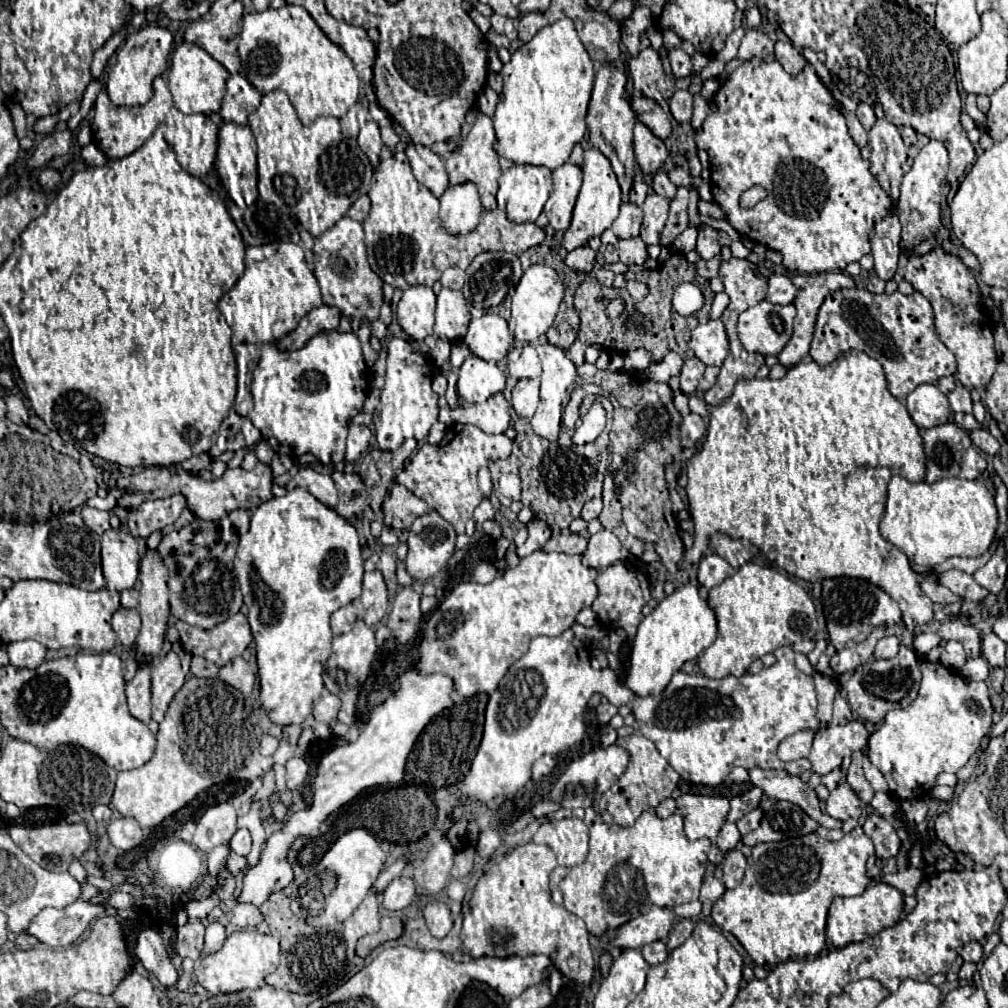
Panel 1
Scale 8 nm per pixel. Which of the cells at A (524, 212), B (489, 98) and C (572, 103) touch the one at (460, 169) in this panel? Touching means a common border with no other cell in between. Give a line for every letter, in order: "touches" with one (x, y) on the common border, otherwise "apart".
A: touches (497, 190)
B: touches (485, 114)
C: touches (494, 139)

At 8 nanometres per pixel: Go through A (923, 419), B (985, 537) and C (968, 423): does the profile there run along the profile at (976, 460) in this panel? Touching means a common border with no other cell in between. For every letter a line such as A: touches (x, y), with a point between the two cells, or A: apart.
A: apart
B: touches (969, 478)
C: apart

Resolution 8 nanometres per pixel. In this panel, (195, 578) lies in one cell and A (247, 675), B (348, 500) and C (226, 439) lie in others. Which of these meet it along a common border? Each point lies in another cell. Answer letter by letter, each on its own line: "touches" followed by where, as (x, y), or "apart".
A: apart
B: apart
C: apart

